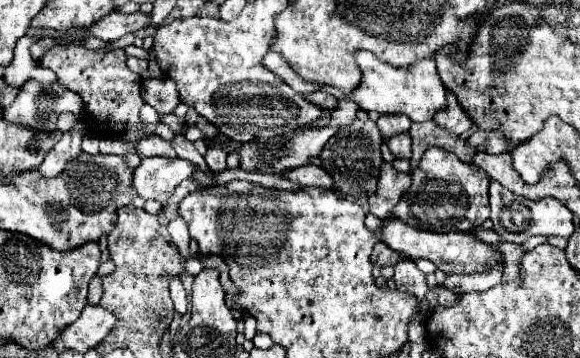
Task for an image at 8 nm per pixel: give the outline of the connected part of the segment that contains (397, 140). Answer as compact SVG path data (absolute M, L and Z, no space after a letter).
M408 132L394 134L394 136L388 140L388 148L390 148L390 152L392 152L396 158L410 158L410 152L412 152L410 134L408 134Z

